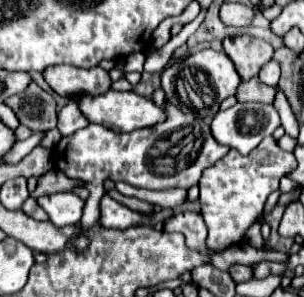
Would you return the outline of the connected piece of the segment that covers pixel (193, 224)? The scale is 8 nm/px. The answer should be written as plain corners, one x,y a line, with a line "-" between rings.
184,211
180,215
174,215
172,219
166,221
166,231
180,231
186,237
186,245
190,249
208,253
208,249
204,249
206,225
204,225
204,219
198,213

